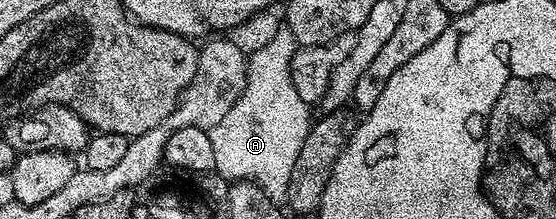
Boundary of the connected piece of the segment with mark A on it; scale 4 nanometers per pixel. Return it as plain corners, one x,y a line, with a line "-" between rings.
283,25
269,45
250,52
247,84
237,105
210,130
215,170
228,181
253,181
273,201
286,196
289,173
293,173
293,165
313,122
312,108
301,101
301,93
293,86
291,62
296,50
293,33

